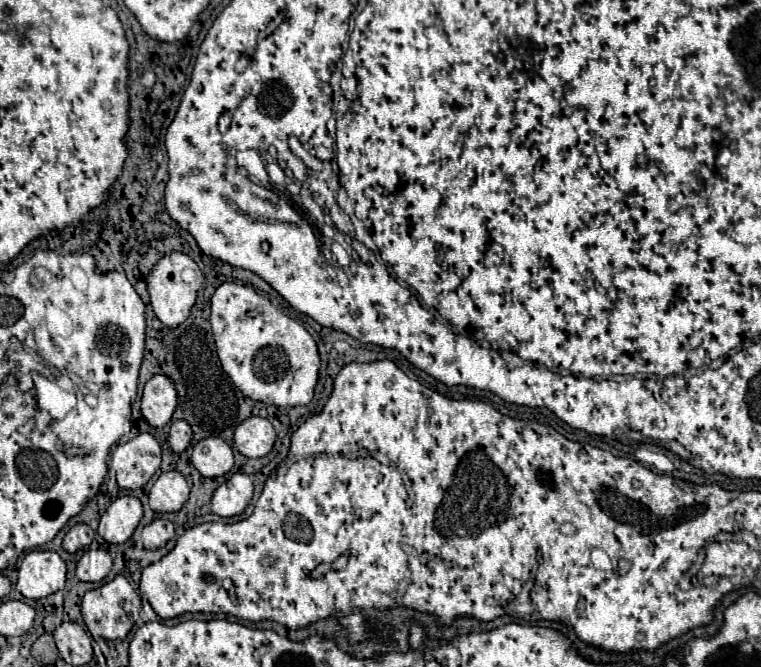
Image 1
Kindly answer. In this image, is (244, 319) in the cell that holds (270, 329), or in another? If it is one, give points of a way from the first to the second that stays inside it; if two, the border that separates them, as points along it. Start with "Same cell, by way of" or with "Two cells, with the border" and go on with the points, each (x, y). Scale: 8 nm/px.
Same cell, by way of (258, 340)

